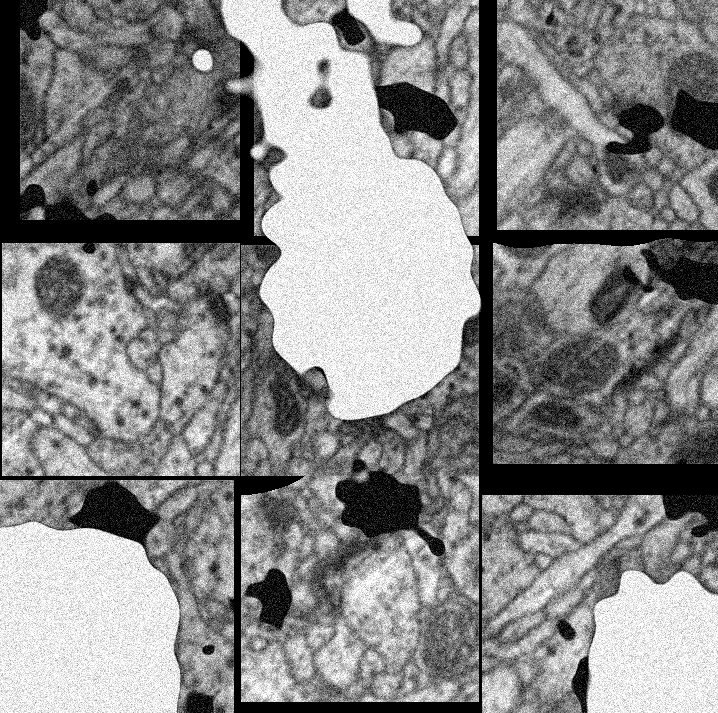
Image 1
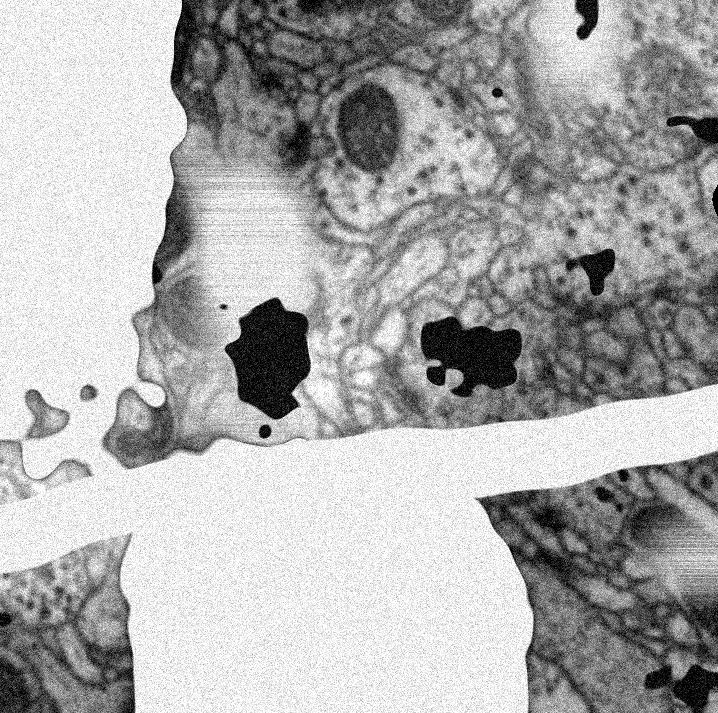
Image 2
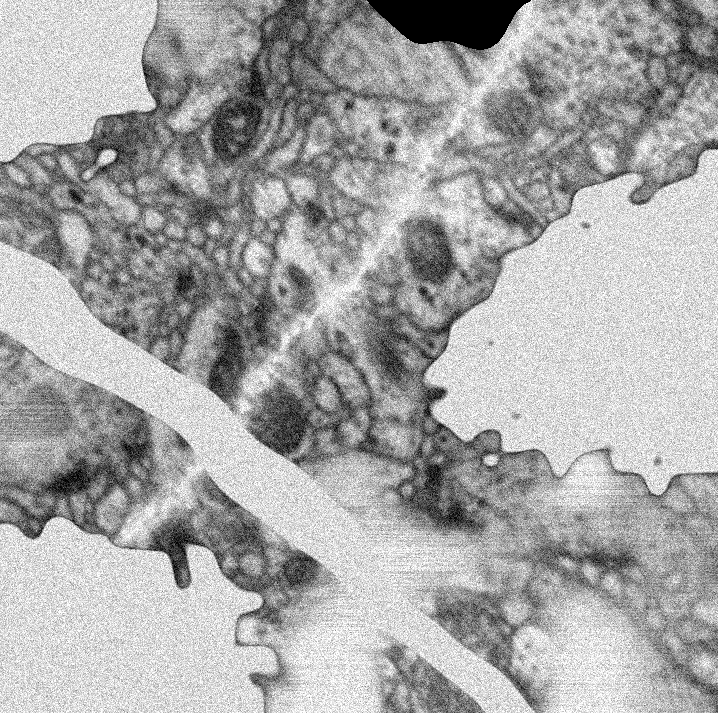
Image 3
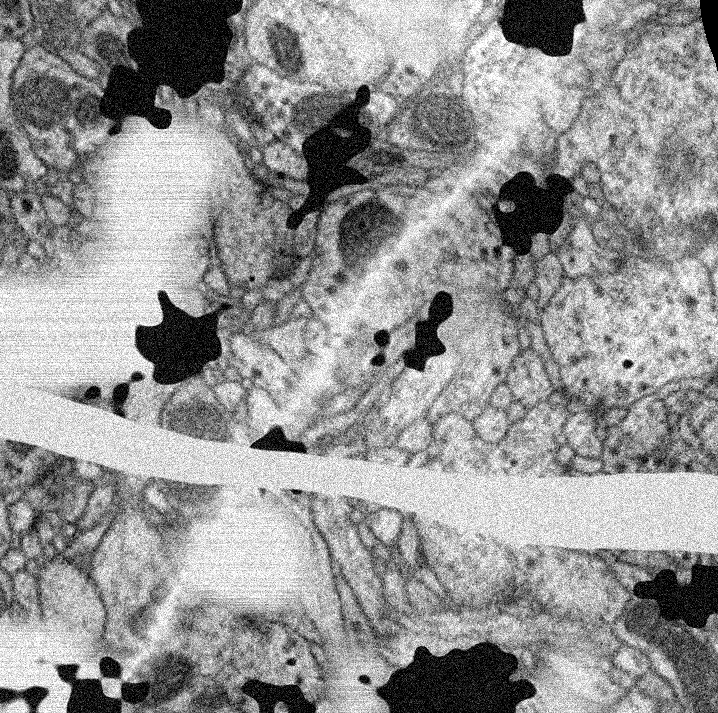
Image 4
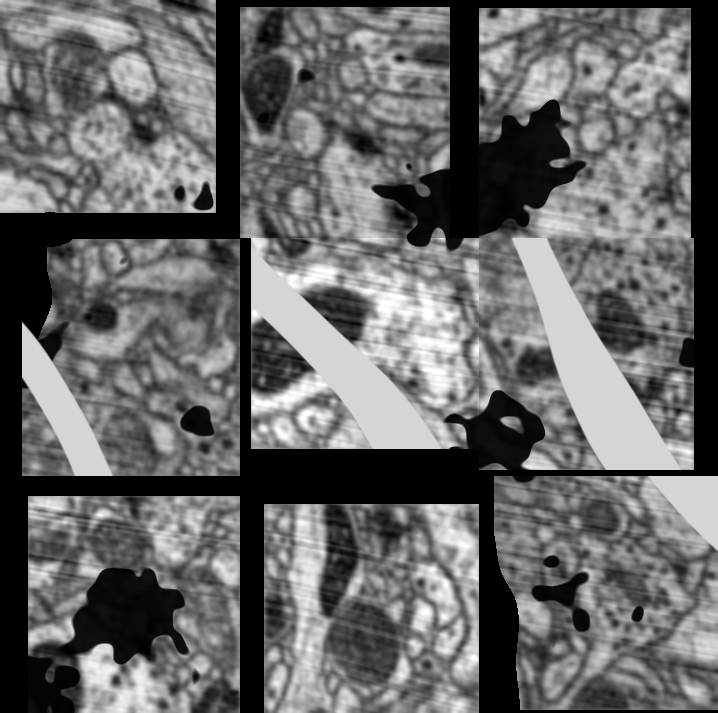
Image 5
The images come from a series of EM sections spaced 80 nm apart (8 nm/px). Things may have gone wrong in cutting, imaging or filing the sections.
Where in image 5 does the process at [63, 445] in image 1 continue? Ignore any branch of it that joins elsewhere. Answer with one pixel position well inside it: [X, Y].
[549, 77]

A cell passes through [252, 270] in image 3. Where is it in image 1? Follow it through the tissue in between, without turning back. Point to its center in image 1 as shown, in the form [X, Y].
[620, 163]

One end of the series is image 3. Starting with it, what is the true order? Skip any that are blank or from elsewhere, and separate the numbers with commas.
3, 5, 2, 4, 1

